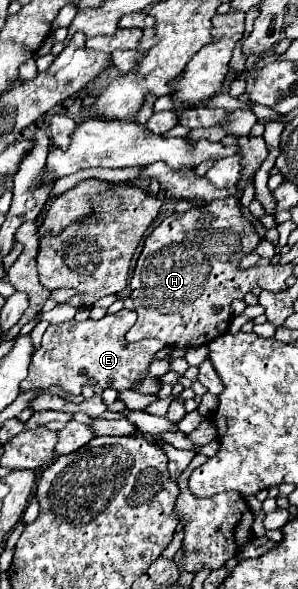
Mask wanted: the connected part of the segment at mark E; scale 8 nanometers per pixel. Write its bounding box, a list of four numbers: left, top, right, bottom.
[20,308,162,394]

